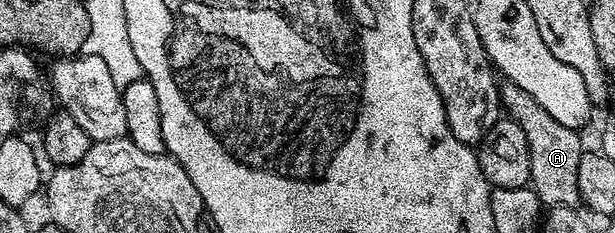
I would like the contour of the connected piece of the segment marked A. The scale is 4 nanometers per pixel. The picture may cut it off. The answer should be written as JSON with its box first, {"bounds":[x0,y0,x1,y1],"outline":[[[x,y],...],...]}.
{"bounds":[500,80,584,207],"outline":[[[506,80],[501,83],[500,97],[502,100],[502,110],[507,114],[509,121],[520,124],[528,140],[530,148],[530,177],[533,189],[536,191],[543,207],[552,206],[572,206],[577,207],[582,201],[580,188],[578,187],[578,177],[580,176],[580,158],[584,153],[582,147],[581,133],[578,130],[568,128],[552,115],[533,97],[523,86],[518,85],[513,80]]]}

